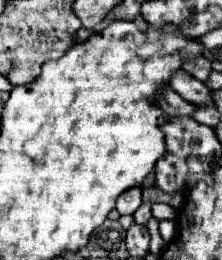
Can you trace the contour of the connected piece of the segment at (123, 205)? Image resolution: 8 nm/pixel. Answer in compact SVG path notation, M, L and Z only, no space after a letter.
M132 187L116 199L116 209L120 215L132 215L140 207L140 203L142 203L142 191L140 187Z

